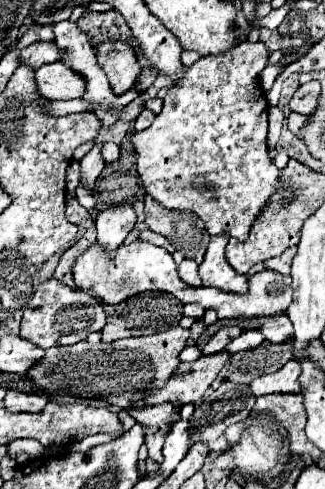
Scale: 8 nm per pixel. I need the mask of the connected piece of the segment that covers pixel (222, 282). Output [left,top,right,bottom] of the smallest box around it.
[199,236,247,294]

